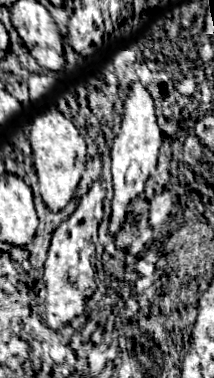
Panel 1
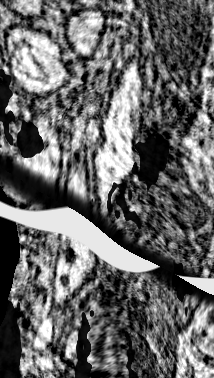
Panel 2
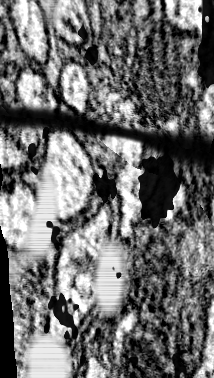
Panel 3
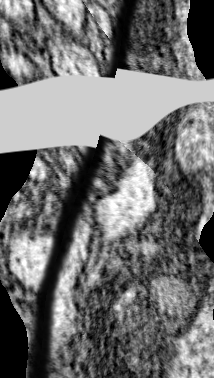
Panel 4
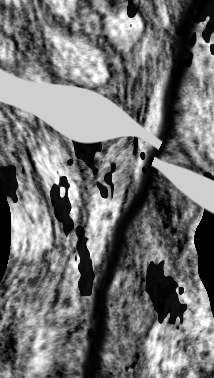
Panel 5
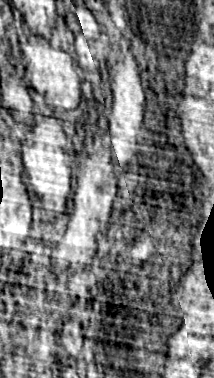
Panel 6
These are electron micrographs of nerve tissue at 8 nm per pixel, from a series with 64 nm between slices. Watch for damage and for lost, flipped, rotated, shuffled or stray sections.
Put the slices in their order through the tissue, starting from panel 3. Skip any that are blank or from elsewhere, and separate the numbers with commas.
3, 1, 4, 2, 5, 6

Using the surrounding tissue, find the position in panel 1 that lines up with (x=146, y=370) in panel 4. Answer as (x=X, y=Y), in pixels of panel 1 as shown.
(x=168, y=340)

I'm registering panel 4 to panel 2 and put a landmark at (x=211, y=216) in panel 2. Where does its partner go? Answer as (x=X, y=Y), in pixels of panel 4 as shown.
(x=194, y=200)

